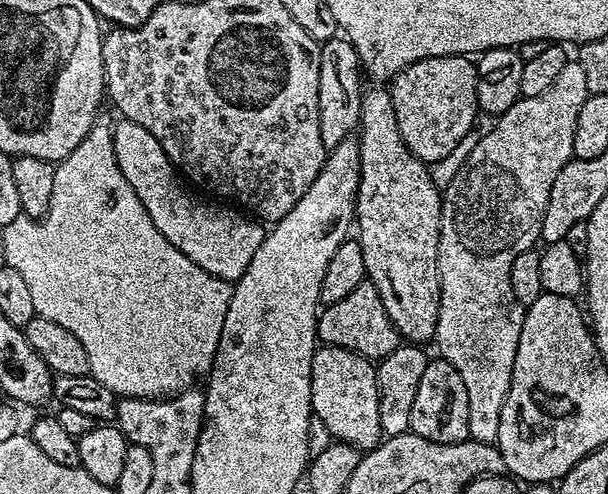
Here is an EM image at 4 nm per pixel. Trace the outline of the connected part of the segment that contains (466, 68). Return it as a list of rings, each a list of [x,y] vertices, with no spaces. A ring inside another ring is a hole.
[[[461,54],[417,60],[395,75],[390,83],[389,104],[405,144],[422,162],[432,164],[448,156],[476,125],[475,114],[480,113],[478,75],[476,63]]]

